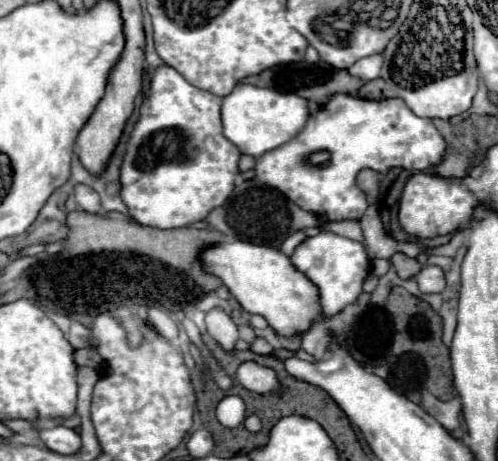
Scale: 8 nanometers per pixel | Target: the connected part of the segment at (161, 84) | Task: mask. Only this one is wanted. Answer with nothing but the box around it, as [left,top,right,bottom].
[119,64,241,228]

